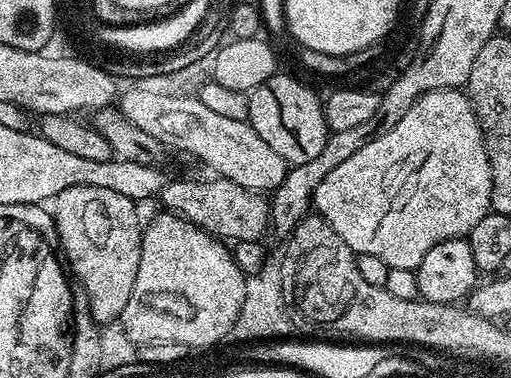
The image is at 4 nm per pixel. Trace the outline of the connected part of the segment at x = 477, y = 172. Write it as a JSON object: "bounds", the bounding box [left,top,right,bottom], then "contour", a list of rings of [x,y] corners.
{"bounds":[312,89,492,271],"contour":[[[461,89],[437,90],[420,96],[420,100],[416,100],[416,104],[412,104],[412,108],[408,108],[408,112],[404,112],[404,116],[400,120],[400,124],[396,124],[396,128],[384,132],[384,136],[376,136],[376,140],[372,140],[372,144],[364,144],[364,148],[360,148],[360,152],[355,152],[353,156],[348,156],[348,160],[344,160],[344,164],[332,168],[332,172],[328,172],[328,176],[324,176],[324,180],[320,180],[320,188],[316,188],[312,206],[317,213],[322,215],[323,220],[337,232],[340,240],[344,240],[344,244],[348,244],[348,248],[353,250],[355,255],[377,256],[380,260],[384,260],[384,264],[388,264],[390,268],[408,268],[417,271],[420,260],[424,260],[424,256],[428,256],[428,248],[432,248],[444,240],[466,238],[470,230],[476,228],[476,224],[480,224],[480,220],[484,220],[486,214],[491,213],[491,196],[492,168],[474,105],[470,103],[470,95]]]}

